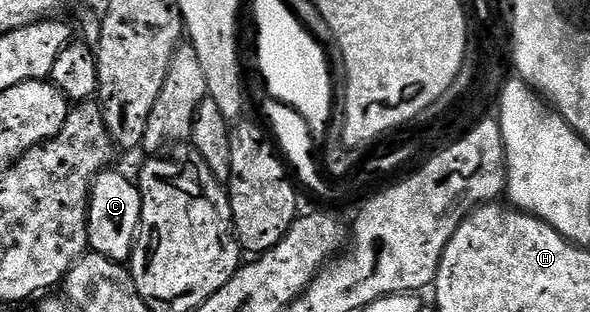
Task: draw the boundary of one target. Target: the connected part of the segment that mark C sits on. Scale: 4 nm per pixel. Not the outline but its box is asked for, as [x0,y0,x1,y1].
[88,169,142,264]

